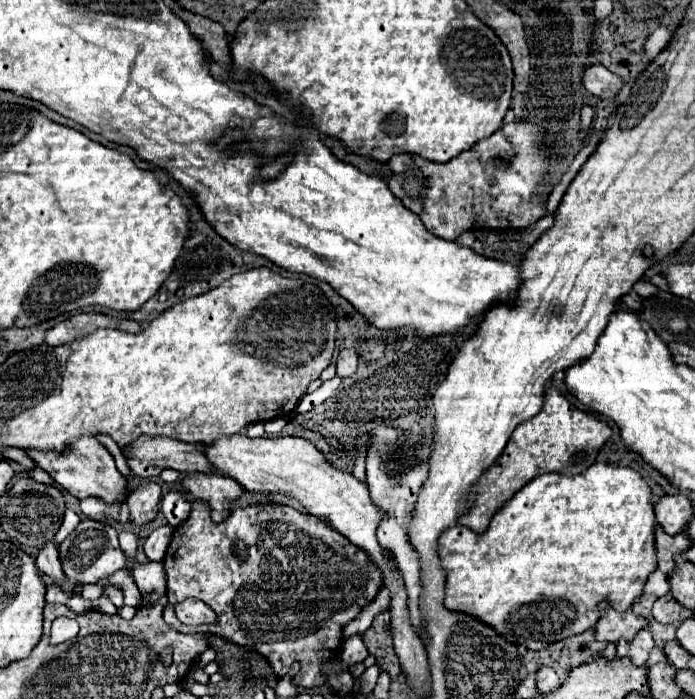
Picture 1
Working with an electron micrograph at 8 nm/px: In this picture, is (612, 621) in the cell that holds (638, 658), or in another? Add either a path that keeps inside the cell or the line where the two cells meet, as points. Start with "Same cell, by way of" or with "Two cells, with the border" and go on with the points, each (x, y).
Two cells, with the border (616, 643), (620, 639), (627, 639), (628, 641), (631, 641), (635, 637), (635, 634), (639, 632), (639, 630), (645, 629)

